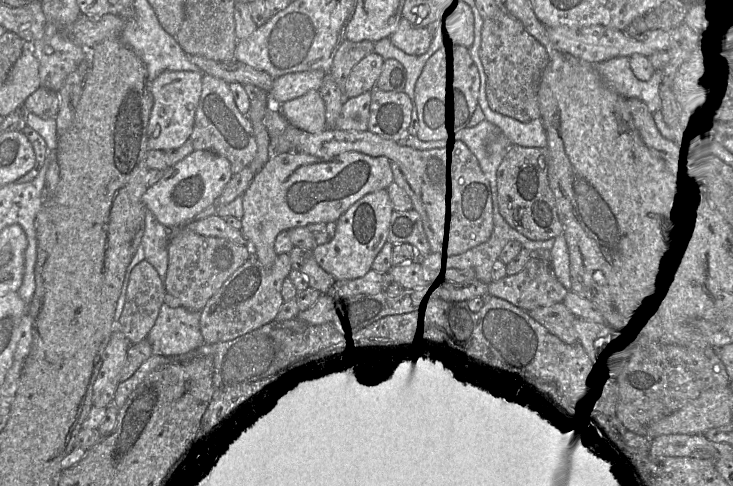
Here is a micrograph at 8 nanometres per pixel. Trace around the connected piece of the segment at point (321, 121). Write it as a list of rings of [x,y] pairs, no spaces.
[[[319,90],[279,105],[282,115],[293,126],[308,132],[320,133],[327,128],[325,102]]]

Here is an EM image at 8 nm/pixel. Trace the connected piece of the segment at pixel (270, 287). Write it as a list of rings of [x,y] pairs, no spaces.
[[[289,253],[277,255],[271,268],[264,267],[255,255],[232,273],[207,301],[200,314],[200,332],[206,344],[233,340],[276,319],[284,303],[281,290],[292,270]]]

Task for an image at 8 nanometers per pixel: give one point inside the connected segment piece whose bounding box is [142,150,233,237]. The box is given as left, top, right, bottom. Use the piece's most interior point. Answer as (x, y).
(187, 188)

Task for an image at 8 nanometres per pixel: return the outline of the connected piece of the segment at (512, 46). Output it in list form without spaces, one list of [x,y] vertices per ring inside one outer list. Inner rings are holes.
[[[499,10],[484,20],[479,58],[486,76],[486,99],[493,111],[520,122],[540,118],[537,92],[542,72],[550,59],[546,48],[527,32],[518,19]]]

